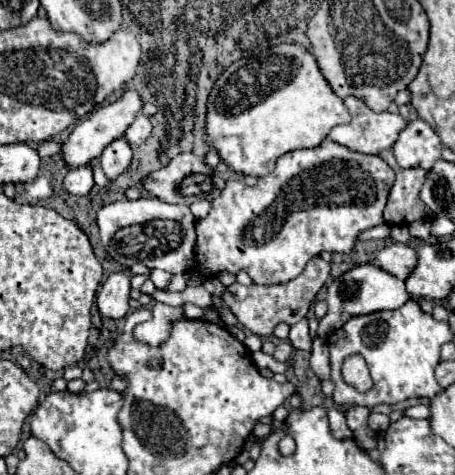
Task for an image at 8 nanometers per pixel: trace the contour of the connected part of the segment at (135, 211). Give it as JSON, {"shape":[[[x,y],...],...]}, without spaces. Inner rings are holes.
{"shape":[[[141,197],[137,201],[123,199],[101,207],[97,223],[105,251],[125,267],[141,261],[149,269],[163,269],[173,275],[183,275],[195,267],[195,217],[187,205],[165,203],[157,197]]]}

